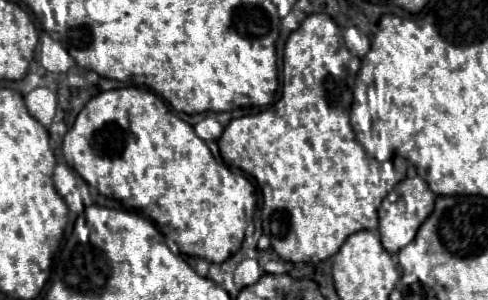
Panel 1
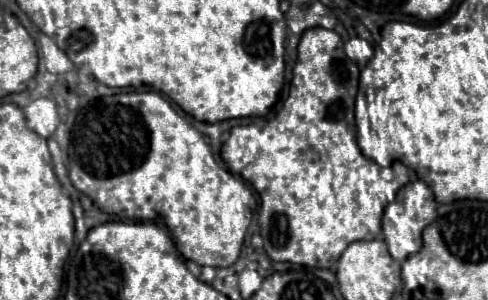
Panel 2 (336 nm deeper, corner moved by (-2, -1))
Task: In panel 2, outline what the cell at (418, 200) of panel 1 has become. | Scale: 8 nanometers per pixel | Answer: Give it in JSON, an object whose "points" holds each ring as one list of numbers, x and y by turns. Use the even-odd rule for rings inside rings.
{"points":[[422,180,408,182,406,186,402,186,396,194,396,200,388,204,382,217,382,234,392,258,404,262,408,256,416,254,422,246,422,230,434,220,436,220,436,200,432,190]]}

